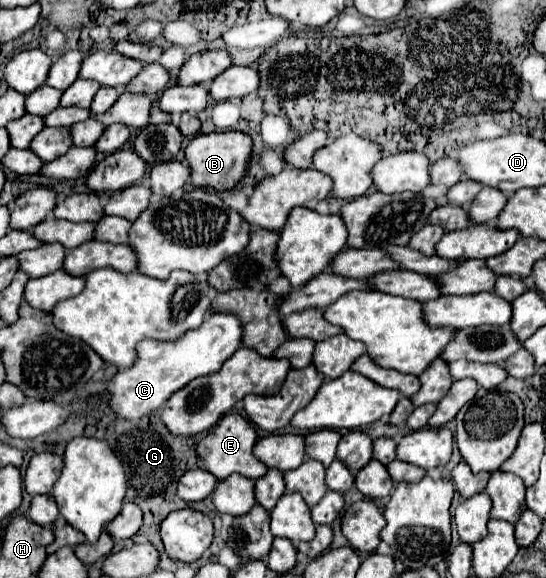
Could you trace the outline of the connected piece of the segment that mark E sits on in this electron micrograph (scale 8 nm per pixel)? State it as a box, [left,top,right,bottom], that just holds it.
[196,414,266,480]

